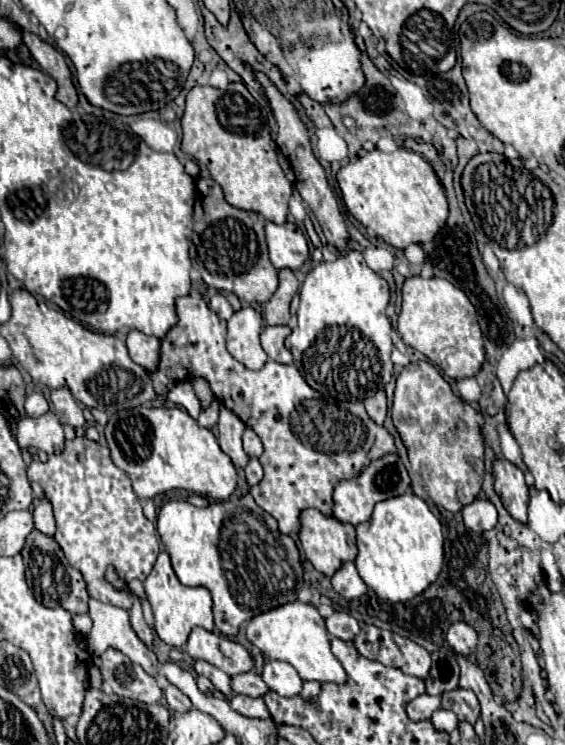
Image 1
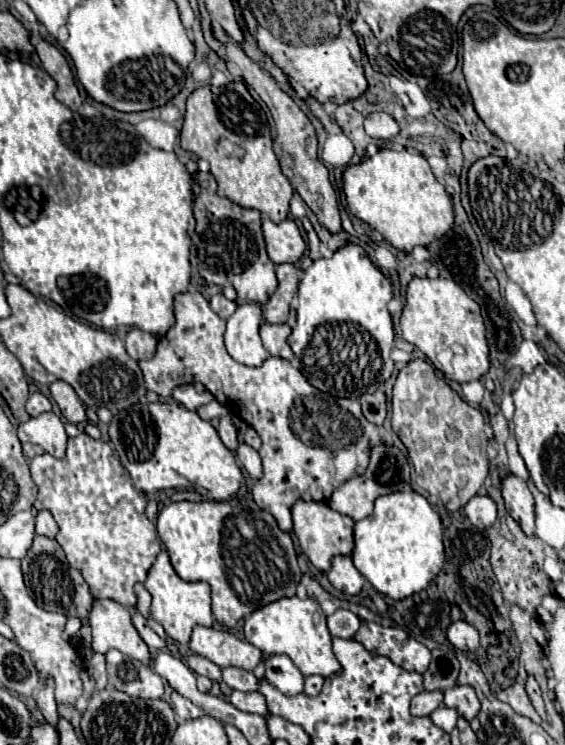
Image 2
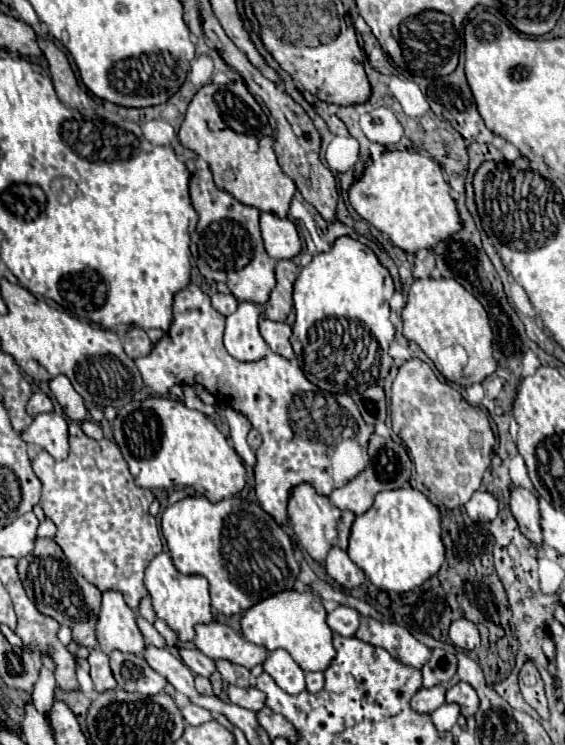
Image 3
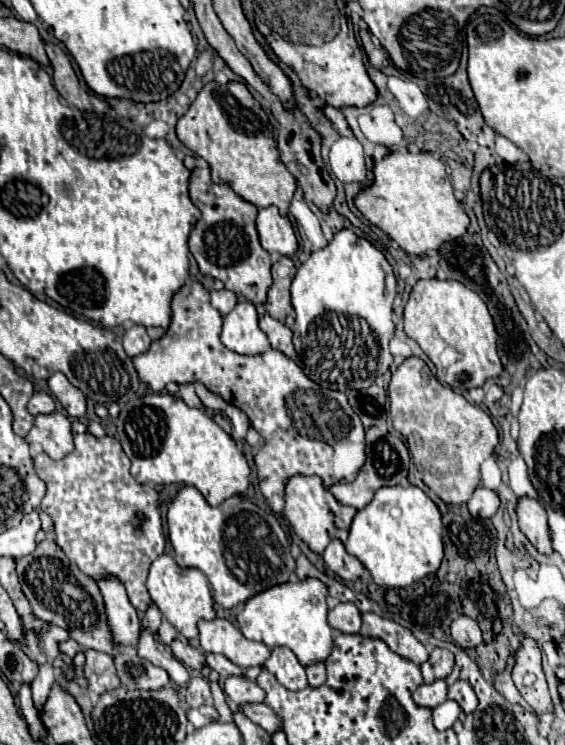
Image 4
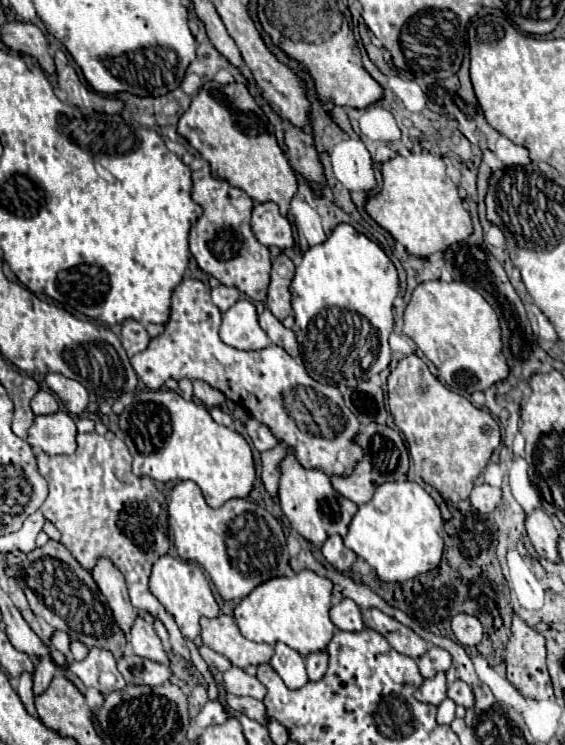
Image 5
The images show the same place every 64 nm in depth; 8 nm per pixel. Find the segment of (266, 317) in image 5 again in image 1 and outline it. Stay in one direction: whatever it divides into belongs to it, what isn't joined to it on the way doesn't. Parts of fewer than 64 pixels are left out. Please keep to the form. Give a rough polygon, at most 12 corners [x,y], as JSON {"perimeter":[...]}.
{"perimeter":[[266,326],[260,340],[268,358],[292,364],[284,346],[288,326]]}

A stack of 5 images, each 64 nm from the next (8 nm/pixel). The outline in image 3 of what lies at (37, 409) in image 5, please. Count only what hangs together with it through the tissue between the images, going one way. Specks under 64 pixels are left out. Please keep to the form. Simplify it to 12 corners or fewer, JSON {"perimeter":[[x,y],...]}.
{"perimeter":[[44,392],[28,400],[30,416],[52,412],[52,400]]}

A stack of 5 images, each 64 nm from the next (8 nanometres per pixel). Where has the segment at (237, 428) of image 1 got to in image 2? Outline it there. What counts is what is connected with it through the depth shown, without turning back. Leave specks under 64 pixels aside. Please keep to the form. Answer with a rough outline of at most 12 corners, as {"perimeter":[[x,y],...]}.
{"perimeter":[[232,416],[220,418],[218,434],[228,448],[236,448]]}

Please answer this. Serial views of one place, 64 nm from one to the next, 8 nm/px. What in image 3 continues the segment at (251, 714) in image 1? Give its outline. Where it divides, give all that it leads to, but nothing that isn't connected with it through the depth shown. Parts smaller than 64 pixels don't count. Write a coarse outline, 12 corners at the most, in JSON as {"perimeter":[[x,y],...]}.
{"perimeter":[[228,684],[232,704],[246,710],[264,706],[264,692],[254,686]]}

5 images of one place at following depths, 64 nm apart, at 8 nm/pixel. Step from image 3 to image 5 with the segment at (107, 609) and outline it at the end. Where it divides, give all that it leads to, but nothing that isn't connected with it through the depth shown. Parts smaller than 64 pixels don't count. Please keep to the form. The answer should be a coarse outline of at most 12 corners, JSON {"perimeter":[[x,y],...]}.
{"perimeter":[[108,558],[92,568],[116,622],[128,632],[136,612],[124,574]]}

